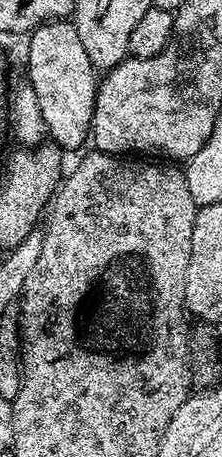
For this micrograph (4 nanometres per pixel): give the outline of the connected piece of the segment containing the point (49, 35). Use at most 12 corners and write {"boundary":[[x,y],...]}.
{"boundary":[[73,21],[29,35],[28,77],[49,141],[81,151],[99,75]]}

